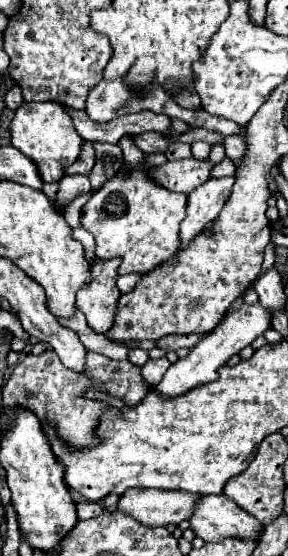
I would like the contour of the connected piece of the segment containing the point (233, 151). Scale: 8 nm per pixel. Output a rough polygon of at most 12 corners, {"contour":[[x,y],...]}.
{"contour":[[243,135],[225,139],[227,157],[239,165],[245,155]]}

